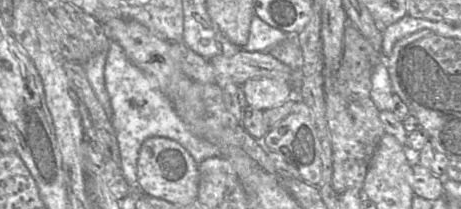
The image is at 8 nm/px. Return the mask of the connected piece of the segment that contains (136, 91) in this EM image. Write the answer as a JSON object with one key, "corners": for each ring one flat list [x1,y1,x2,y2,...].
{"corners":[[114,40,106,52,104,80,112,107,111,124,119,147,120,169,133,190,139,190,136,173,139,151,143,142,150,137,166,137,178,142,197,164,207,158,221,156,221,151,216,145,191,131,162,93,157,82,136,67,128,59,124,49]]}

